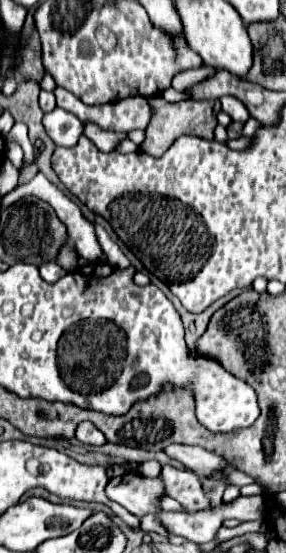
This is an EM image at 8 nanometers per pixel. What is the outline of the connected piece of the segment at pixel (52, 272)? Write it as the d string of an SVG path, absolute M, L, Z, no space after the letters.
M47 262L39 268L39 274L45 282L57 282L57 278L61 278L61 274L67 274L63 268L59 268L55 262Z

